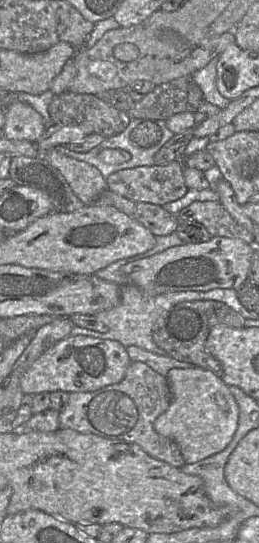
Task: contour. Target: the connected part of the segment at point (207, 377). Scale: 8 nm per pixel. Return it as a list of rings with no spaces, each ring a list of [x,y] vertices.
[[[192,366],[188,369],[173,368],[168,371],[166,379],[172,399],[168,409],[154,423],[156,432],[177,443],[185,464],[193,464],[224,450],[237,430],[239,407],[221,376],[210,370]]]

